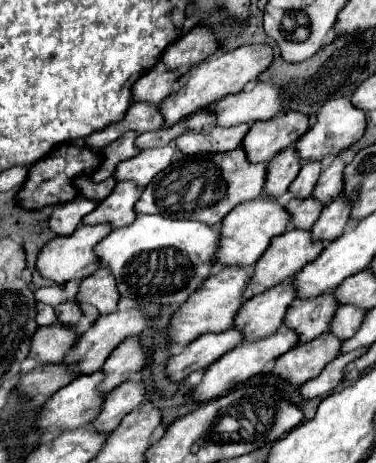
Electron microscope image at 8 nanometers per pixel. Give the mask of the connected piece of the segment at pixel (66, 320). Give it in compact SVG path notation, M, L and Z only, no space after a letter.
M67 300L67 302L63 302L63 304L57 304L57 306L55 306L55 314L57 314L57 320L59 320L61 324L75 326L83 312L81 312L81 308L79 308L79 302L77 302L77 300Z

